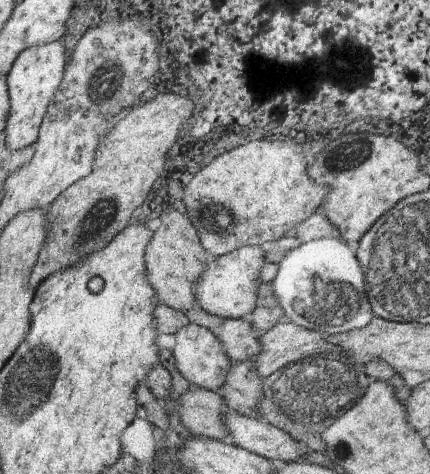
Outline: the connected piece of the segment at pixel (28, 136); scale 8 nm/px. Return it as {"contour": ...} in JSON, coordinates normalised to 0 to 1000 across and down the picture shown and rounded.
{"contour":[[[140,86],[93,93],[93,97],[65,99],[35,127],[33,139],[16,156],[26,203],[26,245],[19,251],[16,306],[26,316],[51,319],[56,312],[81,308],[91,293],[91,276],[98,272],[100,251],[109,245],[112,226],[128,211],[140,190],[140,173],[147,173],[149,97]]]}

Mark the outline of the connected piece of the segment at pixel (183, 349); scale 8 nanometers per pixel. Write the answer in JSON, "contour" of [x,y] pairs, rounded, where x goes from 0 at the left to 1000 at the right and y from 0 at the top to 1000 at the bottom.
{"contour":[[[449,679],[428,688],[423,696],[414,696],[402,713],[409,713],[409,726],[405,724],[395,736],[405,749],[409,776],[423,787],[423,793],[437,806],[451,806],[472,821],[498,829],[509,827],[526,802],[530,781],[540,776],[540,764],[502,703]]]}

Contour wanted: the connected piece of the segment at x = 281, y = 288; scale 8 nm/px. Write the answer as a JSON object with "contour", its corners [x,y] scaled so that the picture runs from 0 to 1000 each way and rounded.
{"contour":[[[784,502],[702,513],[665,532],[633,603],[663,660],[660,675],[742,698],[758,711],[840,694],[877,665],[856,629],[849,576],[828,540],[828,523]]]}

